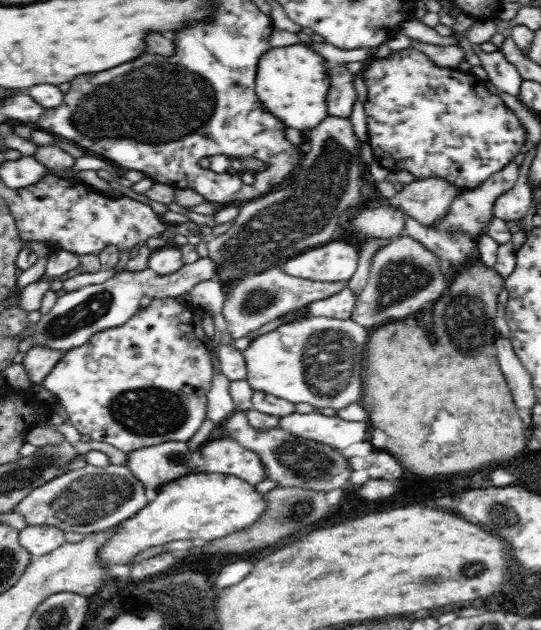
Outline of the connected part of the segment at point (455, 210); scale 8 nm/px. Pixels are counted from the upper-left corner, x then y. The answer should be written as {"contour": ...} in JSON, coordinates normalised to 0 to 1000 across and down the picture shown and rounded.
{"contour":[[[941,257],[922,273],[908,278],[885,298],[878,302],[854,303],[848,311],[832,324],[832,332],[804,359],[804,365],[847,365],[848,368],[865,368],[865,371],[885,371],[889,362],[896,362],[908,349],[911,340],[911,324],[919,314],[937,306],[952,292],[957,290],[961,260]]]}

